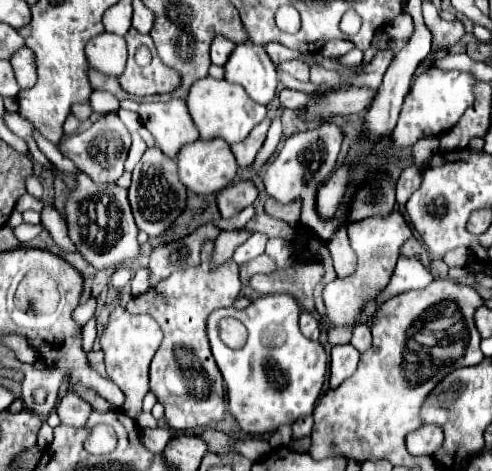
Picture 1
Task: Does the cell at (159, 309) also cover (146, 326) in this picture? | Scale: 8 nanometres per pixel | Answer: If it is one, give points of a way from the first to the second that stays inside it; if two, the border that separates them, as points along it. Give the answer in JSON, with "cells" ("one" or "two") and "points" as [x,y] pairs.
{"cells":"two","points":[[125,308],[127,312],[133,315],[148,314],[152,316],[159,323],[164,334],[163,341],[150,363],[150,391]]}

